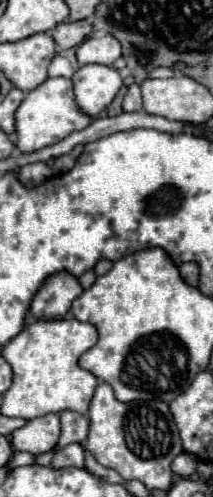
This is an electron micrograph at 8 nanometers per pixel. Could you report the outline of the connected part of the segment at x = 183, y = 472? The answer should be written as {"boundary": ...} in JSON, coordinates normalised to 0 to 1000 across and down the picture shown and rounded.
{"boundary":[[[831,915],[803,932],[803,948],[822,956],[850,956],[850,960],[897,960],[925,944],[925,924],[906,915]]]}

